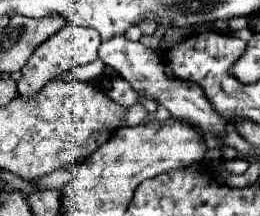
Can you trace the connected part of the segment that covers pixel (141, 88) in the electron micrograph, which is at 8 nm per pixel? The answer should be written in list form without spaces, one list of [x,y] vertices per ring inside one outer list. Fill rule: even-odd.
[[[119,35],[119,37],[113,37],[107,43],[101,43],[99,57],[103,59],[105,65],[113,67],[123,79],[127,79],[139,95],[149,97],[149,99],[165,105],[171,111],[173,117],[189,119],[191,123],[195,123],[201,129],[213,129],[213,133],[217,133],[217,139],[219,139],[217,149],[223,147],[221,145],[221,133],[225,133],[227,121],[217,111],[213,111],[213,107],[209,107],[209,101],[207,101],[207,97],[205,97],[205,93],[199,85],[189,85],[189,83],[179,81],[179,79],[175,79],[175,81],[169,79],[163,73],[161,57],[153,49],[147,49],[141,43],[131,43],[131,41],[125,39],[125,35]]]

